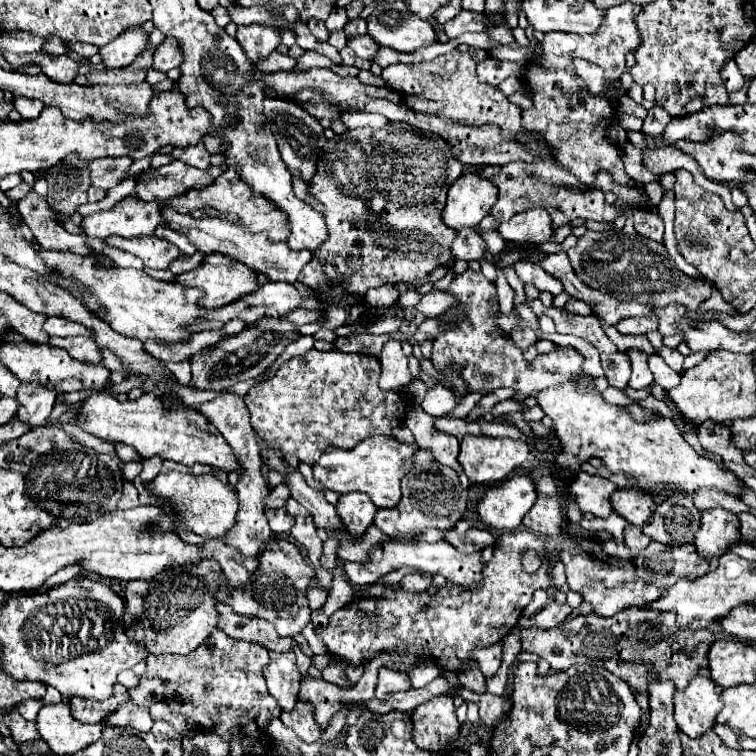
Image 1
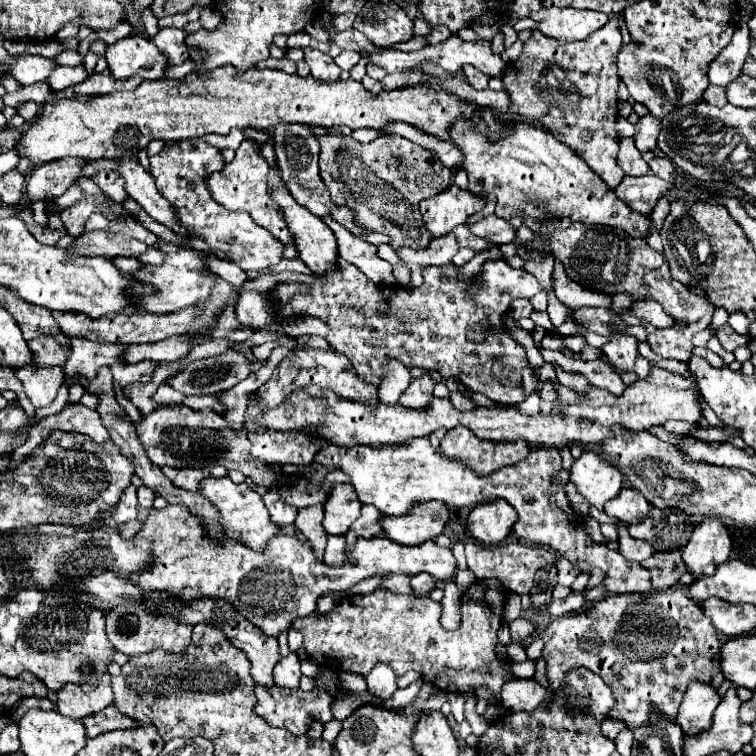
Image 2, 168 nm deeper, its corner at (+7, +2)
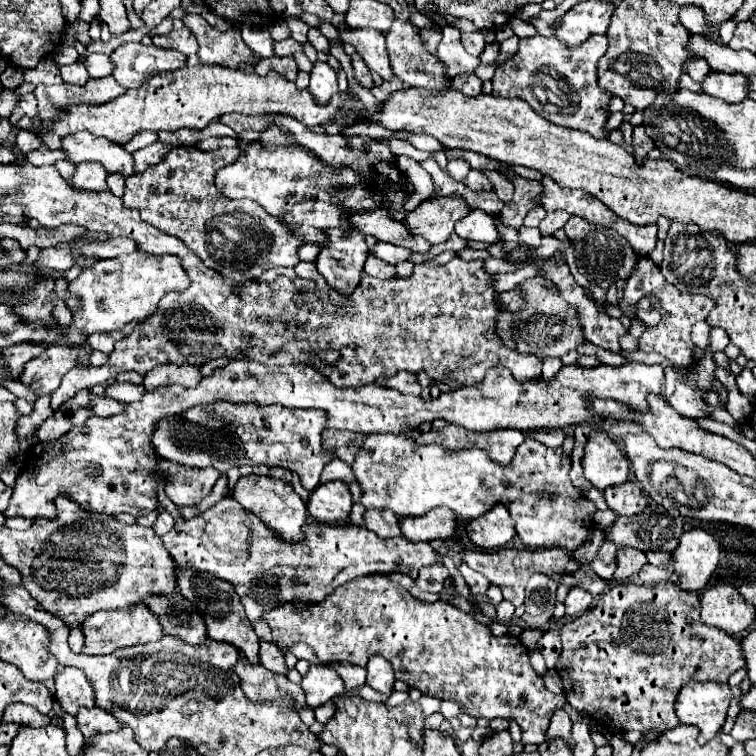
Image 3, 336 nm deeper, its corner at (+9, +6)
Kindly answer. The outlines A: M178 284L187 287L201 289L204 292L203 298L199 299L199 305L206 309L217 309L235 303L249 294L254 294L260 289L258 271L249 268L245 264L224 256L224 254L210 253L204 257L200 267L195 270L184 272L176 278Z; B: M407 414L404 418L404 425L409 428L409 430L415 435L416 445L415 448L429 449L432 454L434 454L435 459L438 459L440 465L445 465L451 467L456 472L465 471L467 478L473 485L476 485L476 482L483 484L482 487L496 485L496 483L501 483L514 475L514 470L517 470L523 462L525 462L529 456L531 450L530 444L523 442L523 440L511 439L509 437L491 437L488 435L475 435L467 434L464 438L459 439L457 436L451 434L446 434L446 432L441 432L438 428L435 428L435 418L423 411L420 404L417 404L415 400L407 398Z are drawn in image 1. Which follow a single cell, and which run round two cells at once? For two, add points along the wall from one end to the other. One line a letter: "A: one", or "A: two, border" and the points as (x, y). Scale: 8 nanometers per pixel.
A: one
B: two, border (460, 439), (457, 460), (462, 469)

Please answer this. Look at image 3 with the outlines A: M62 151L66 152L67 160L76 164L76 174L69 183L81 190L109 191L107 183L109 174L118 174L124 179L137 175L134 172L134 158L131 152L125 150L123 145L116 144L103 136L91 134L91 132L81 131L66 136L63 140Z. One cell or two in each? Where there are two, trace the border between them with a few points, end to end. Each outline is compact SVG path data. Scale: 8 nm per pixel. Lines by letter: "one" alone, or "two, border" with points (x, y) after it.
A: two, border (76, 165), (84, 160), (94, 161), (99, 163), (109, 173)

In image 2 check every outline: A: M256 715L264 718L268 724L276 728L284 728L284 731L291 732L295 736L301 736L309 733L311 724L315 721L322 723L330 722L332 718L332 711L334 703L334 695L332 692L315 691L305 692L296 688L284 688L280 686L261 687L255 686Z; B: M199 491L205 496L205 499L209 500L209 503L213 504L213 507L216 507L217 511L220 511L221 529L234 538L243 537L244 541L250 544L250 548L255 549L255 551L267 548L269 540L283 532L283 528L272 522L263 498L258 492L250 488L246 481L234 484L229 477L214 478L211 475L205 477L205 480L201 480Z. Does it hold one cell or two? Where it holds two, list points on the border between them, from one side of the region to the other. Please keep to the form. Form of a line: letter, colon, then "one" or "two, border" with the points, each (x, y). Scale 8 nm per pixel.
A: one
B: one

